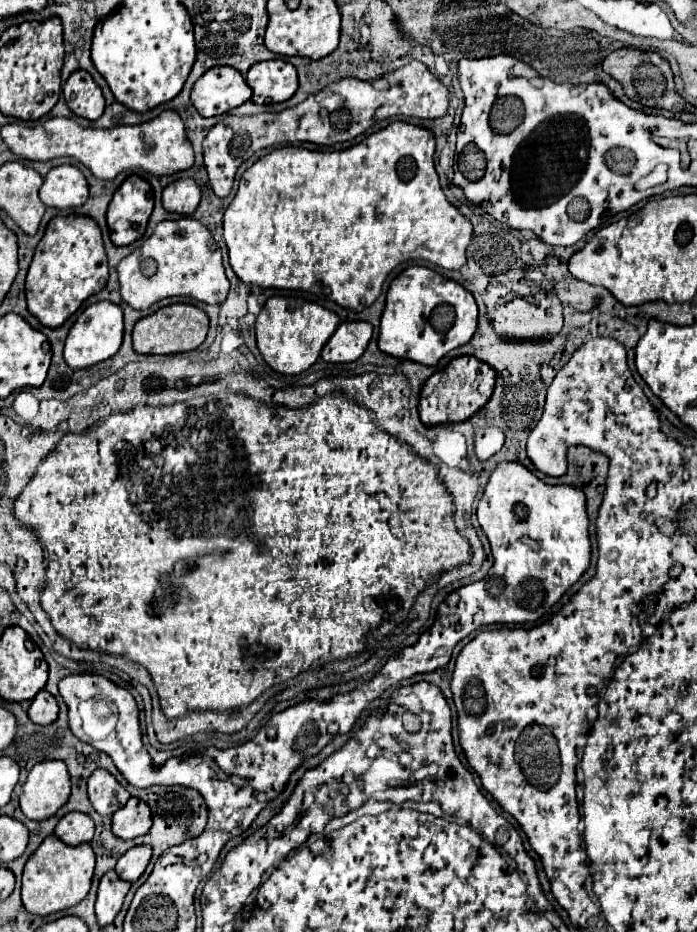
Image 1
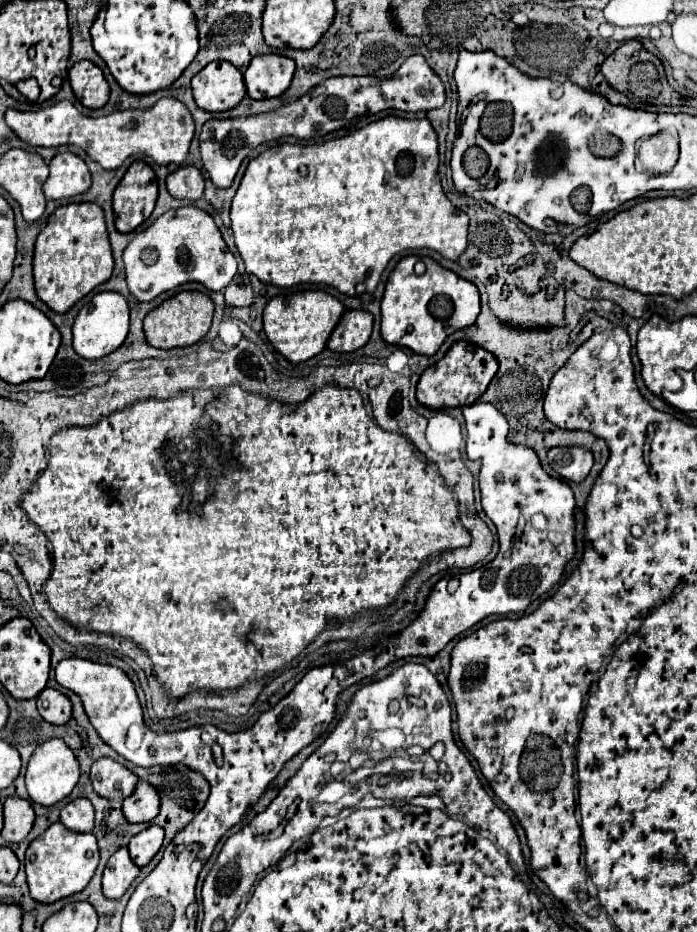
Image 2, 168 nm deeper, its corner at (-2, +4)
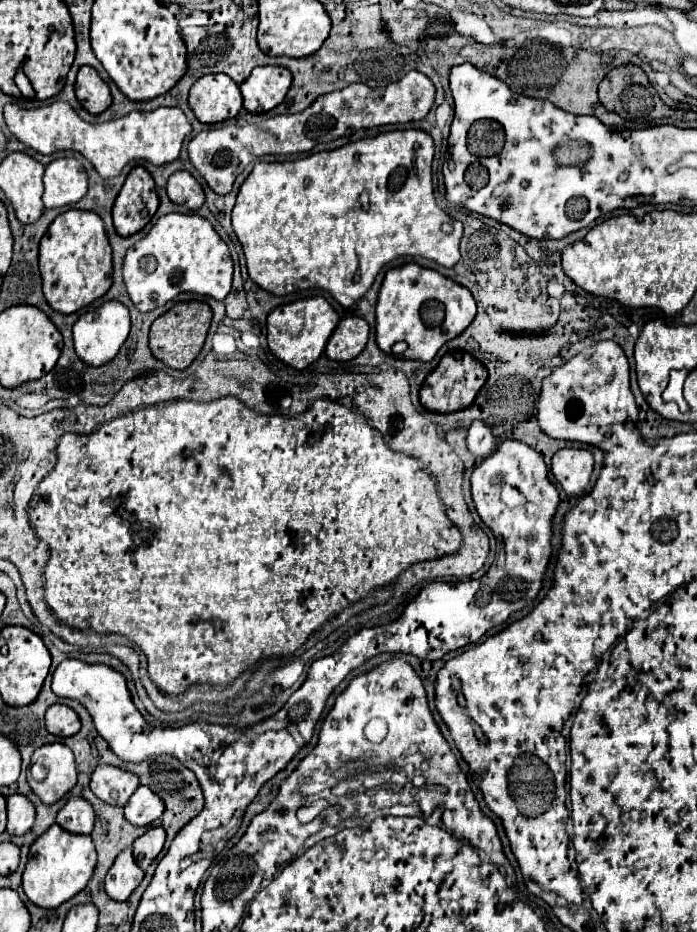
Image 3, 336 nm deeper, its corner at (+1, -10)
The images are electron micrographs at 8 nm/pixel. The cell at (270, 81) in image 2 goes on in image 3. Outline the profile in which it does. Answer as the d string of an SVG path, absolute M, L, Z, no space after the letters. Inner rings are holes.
M257 66L241 84L243 106L251 114L269 112L279 106L291 86L291 72L281 66Z

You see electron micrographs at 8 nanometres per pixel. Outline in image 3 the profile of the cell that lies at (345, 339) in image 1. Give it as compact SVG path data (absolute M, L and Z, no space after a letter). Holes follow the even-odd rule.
M359 316L343 318L327 342L325 356L337 362L353 360L363 352L367 338L369 338L369 324L363 318Z

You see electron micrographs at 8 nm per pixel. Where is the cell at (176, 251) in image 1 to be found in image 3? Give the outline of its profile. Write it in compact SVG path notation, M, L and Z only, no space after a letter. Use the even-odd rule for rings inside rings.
M165 214L135 246L123 264L123 280L131 302L141 312L151 312L181 292L195 292L223 300L231 292L233 260L227 244L199 214Z

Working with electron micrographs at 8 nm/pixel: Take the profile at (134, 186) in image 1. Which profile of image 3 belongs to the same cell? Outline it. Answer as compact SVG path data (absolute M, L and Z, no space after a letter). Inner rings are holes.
M135 166L117 196L117 204L113 206L113 224L117 234L125 238L139 232L157 212L157 206L159 198L151 174L145 168Z

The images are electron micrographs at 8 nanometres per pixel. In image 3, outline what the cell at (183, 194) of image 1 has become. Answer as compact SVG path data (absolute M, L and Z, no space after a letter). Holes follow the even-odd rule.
M175 172L167 182L167 194L173 204L185 206L189 210L199 210L205 202L205 194L201 184L187 172Z

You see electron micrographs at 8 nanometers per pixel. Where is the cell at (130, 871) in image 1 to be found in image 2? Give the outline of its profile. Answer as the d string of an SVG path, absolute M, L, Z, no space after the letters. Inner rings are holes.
M152 824L146 830L142 830L140 834L136 834L130 840L130 844L128 844L128 850L130 850L132 860L140 868L146 866L154 858L154 854L160 850L162 840L164 840L164 830L160 826L156 826L156 824Z

